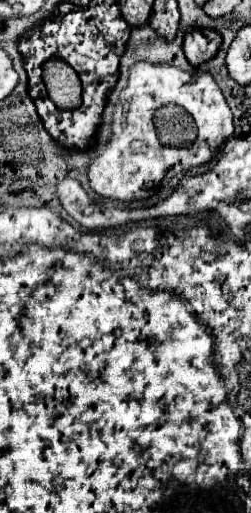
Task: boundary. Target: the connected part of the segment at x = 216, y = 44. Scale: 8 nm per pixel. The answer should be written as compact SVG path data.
M192 29L184 37L184 53L190 65L198 67L210 61L222 45L222 37L212 29Z

